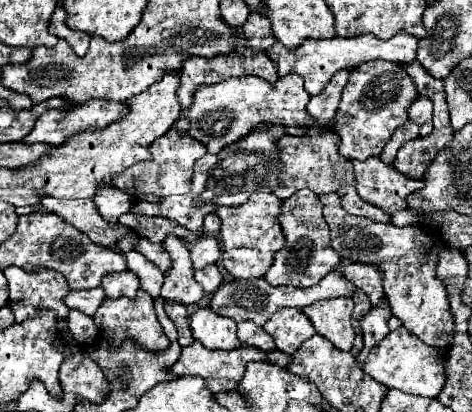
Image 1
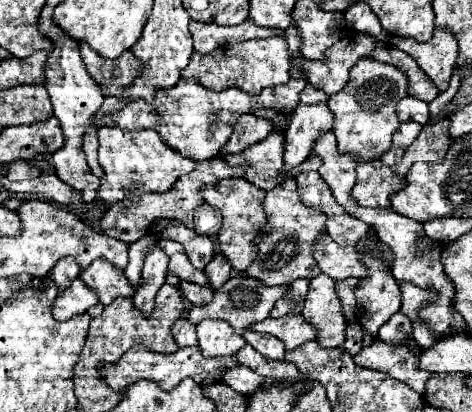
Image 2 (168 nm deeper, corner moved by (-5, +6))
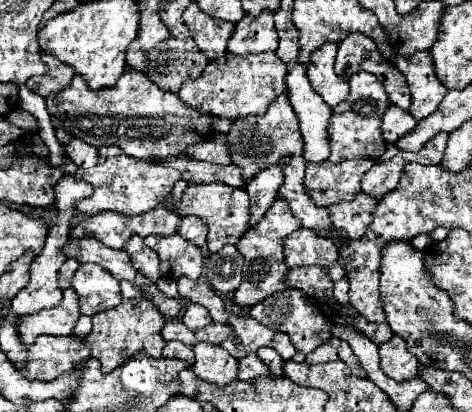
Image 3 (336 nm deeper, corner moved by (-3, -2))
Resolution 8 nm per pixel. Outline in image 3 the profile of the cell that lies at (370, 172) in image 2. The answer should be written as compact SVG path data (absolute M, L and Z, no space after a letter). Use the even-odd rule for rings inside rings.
M359 192L355 200L351 202L339 202L327 208L331 216L331 228L333 232L317 232L319 236L331 238L331 240L357 240L363 236L365 228L373 222L373 208L377 206L377 200L373 196L367 196Z

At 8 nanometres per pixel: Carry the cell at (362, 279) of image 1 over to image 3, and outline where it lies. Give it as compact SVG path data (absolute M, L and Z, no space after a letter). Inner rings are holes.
M297 228L291 232L283 242L283 252L289 268L321 266L329 270L333 280L345 276L345 270L337 260L337 244L333 244L333 240L315 236L315 232L309 232L307 228Z

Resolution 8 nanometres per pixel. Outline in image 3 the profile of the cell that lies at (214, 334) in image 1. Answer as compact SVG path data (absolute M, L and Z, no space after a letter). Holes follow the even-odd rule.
M199 342L193 348L193 352L195 352L193 372L201 380L209 384L217 384L217 386L227 386L237 378L237 360L229 356L225 348L207 344L207 342Z

